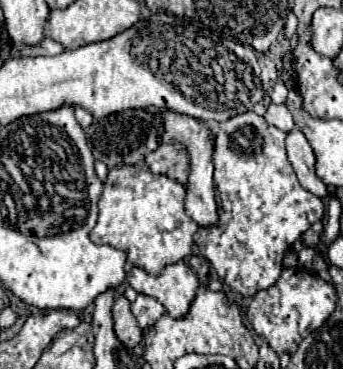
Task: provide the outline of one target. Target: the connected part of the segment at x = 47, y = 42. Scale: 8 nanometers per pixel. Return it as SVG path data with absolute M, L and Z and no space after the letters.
M45 38L39 46L35 46L35 48L25 48L21 54L23 54L23 56L57 56L57 54L61 54L61 52L65 52L65 46L61 46L59 42L55 42L55 40L51 40L51 38Z

